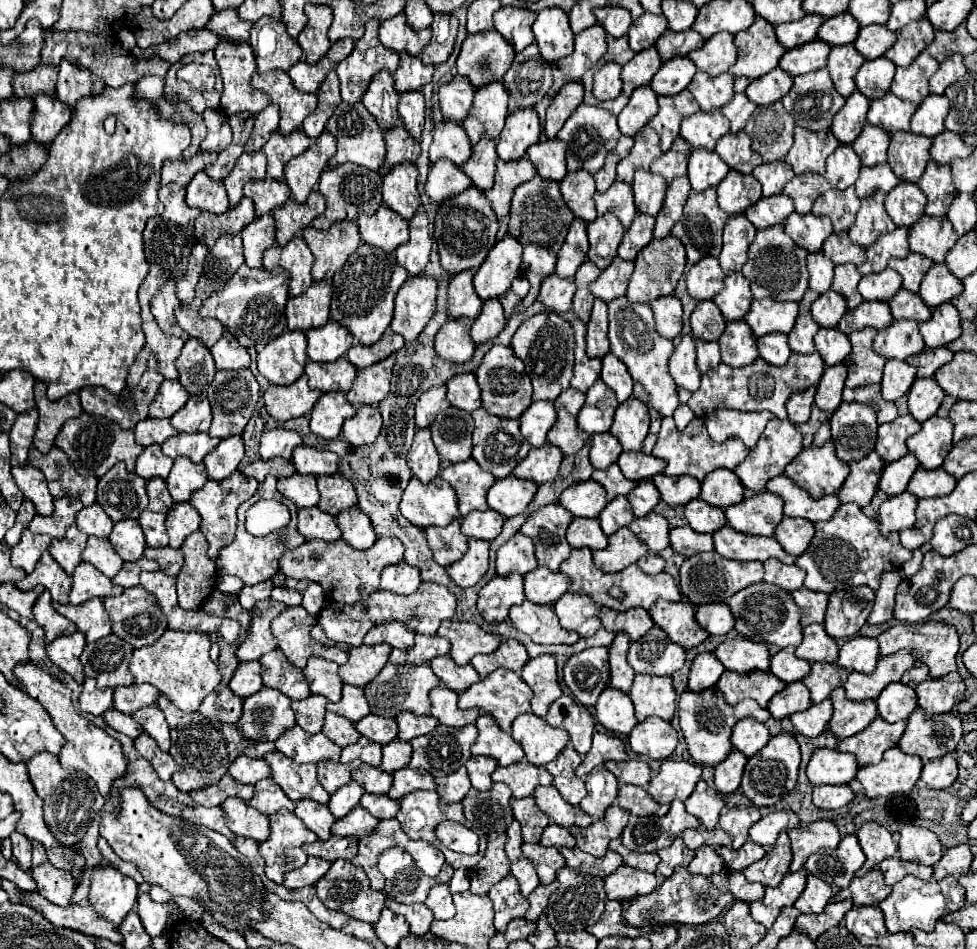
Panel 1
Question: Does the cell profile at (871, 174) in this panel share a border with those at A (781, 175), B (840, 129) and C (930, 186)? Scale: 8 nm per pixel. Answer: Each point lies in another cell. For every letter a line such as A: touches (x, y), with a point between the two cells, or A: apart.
A: apart
B: apart
C: apart

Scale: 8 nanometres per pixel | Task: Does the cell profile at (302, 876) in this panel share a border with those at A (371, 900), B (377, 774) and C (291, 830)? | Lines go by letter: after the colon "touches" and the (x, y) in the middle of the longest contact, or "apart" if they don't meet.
A: touches (324, 874)
B: apart
C: touches (293, 869)

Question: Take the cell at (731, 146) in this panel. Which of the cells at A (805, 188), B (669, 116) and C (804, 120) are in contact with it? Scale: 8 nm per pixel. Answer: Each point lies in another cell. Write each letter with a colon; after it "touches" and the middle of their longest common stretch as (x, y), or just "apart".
A: apart
B: apart
C: apart

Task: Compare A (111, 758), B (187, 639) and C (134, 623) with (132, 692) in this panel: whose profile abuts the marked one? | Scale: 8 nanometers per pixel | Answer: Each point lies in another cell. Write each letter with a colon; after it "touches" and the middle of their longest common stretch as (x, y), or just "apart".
A: apart
B: touches (149, 684)
C: apart

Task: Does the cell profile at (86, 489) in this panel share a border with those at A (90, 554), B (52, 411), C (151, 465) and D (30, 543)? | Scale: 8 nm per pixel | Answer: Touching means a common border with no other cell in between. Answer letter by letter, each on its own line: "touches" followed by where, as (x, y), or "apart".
A: apart
B: touches (42, 452)
C: apart
D: apart

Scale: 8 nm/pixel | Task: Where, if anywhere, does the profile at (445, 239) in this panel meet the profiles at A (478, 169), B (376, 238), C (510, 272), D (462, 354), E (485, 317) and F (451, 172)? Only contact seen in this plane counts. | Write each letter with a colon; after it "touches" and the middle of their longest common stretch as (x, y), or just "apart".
A: touches (478, 188)
B: apart
C: touches (486, 256)
D: apart
E: apart
F: touches (455, 194)

